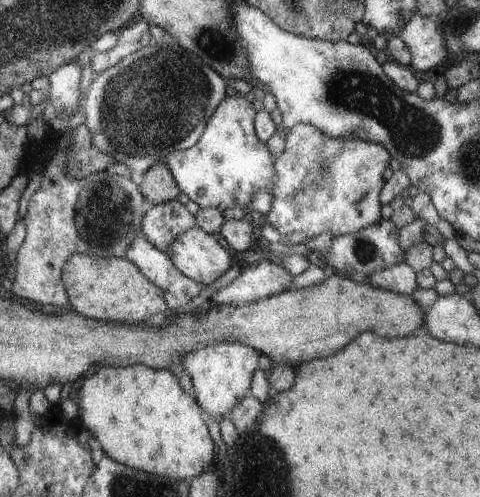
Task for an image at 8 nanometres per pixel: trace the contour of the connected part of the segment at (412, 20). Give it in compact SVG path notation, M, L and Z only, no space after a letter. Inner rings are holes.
M415 12L403 26L400 26L400 31L394 33L394 36L397 35L409 49L411 58L408 66L411 66L415 72L429 72L446 58L446 48L442 43L442 30L439 26L440 24L431 17Z

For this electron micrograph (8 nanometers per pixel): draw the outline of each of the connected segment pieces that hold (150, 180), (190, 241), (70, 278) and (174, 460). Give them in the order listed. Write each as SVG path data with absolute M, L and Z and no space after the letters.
M165 164L148 168L137 183L145 204L149 206L173 200L179 190Z
M191 227L178 234L165 252L173 266L187 278L205 286L215 282L221 274L229 270L229 252L219 245L215 235L203 232L199 227Z
M73 253L63 263L60 279L68 308L96 321L140 324L156 312L167 313L160 288L149 282L134 264L123 257L101 258Z
M140 364L125 365L125 368L113 368L111 365L101 365L97 369L97 372L93 372L93 374L89 375L89 378L87 378L87 376L84 377L83 384L81 384L78 390L78 394L74 399L78 412L75 422L78 427L85 428L89 432L89 436L95 440L96 446L99 446L100 449L105 452L105 456L113 458L115 462L119 462L119 464L123 464L123 466L131 466L131 468L141 470L141 472L151 472L152 475L173 478L173 480L187 478L191 480L194 476L197 476L199 472L209 469L209 462L211 462L211 460L213 460L213 464L216 464L215 446L213 441L211 441L211 437L209 437L209 433L207 433L207 426L205 425L205 420L203 420L203 418L206 417L206 412L199 408L194 398L189 397L187 393L181 390L177 379L178 378L167 369L152 369Z

